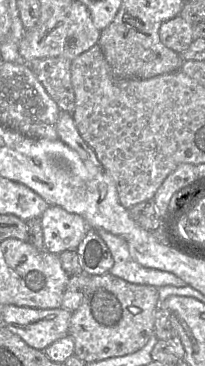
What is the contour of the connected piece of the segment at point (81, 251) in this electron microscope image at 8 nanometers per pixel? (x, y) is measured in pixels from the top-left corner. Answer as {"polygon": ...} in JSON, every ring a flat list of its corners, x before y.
{"polygon":[[89,229,76,248,83,273,95,276,110,271,114,265,111,252,96,230]]}

